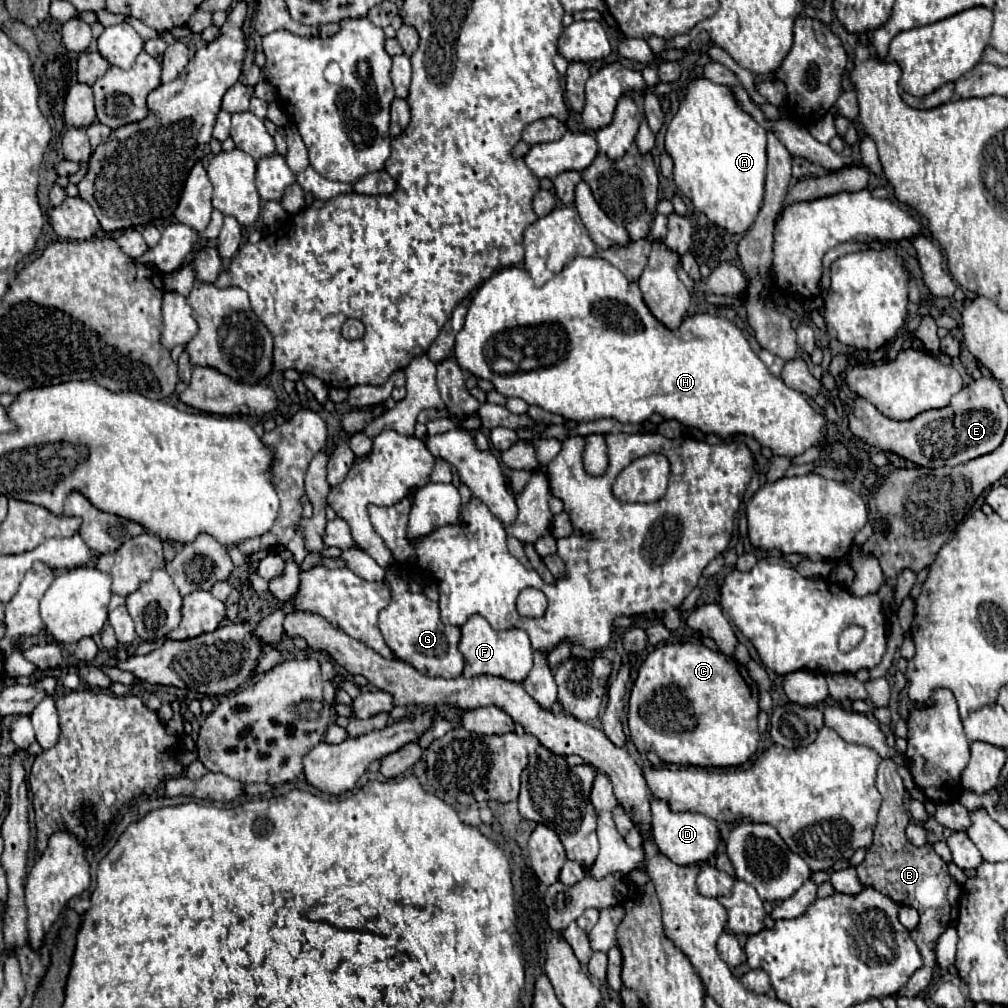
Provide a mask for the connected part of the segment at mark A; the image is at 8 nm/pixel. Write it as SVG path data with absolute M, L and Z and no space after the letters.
M696 76L688 82L686 94L666 130L666 154L674 160L676 186L700 212L708 216L710 222L724 226L730 234L744 234L752 226L764 198L766 130L742 110L730 86L714 84L704 76Z

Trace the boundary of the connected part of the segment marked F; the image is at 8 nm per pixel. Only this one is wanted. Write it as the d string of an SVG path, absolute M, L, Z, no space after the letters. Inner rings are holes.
M474 614L460 630L462 630L462 638L460 638L458 650L464 656L462 676L472 678L480 674L492 674L492 676L500 676L512 682L522 682L526 674L530 672L534 656L532 656L530 638L526 636L526 632L522 632L522 628L510 628L510 630L496 632L490 628L490 624L482 616Z

